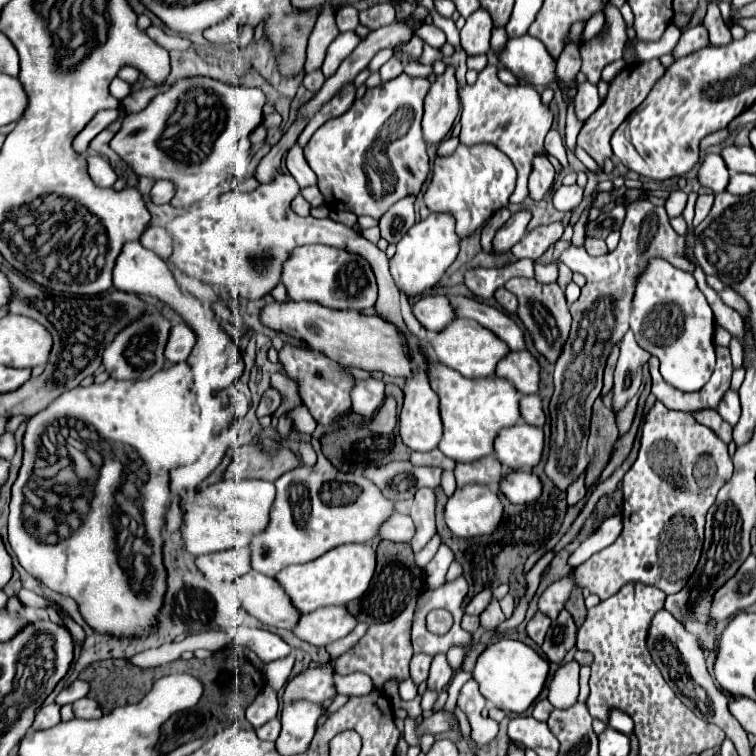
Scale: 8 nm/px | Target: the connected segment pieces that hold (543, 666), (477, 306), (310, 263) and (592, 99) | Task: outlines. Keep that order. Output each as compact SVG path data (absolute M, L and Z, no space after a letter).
M502 638L488 646L476 660L476 666L472 670L472 678L480 686L480 694L496 708L504 712L522 714L526 708L538 698L538 694L544 688L544 682L548 678L548 660L538 656L530 646L524 642Z
M448 296L448 300L452 302L452 306L456 308L454 314L456 318L470 318L476 320L480 326L488 328L490 332L494 332L502 342L508 344L508 348L512 352L524 350L524 338L522 338L522 330L516 326L516 322L502 310L482 304L478 300L472 298L464 298L464 296Z
M322 244L298 246L298 250L292 250L292 256L282 264L280 282L286 286L290 300L314 300L328 308L350 308L362 312L372 308L378 296L376 278L362 256Z
M590 82L580 84L574 106L576 106L576 118L580 122L584 122L600 106L600 96L598 96L596 84L590 84Z

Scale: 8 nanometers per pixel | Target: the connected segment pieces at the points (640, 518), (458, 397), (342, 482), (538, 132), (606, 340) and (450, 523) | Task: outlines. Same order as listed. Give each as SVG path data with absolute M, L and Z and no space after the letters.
M656 402L642 426L638 458L622 480L624 528L620 536L571 574L550 584L538 600L538 610L556 620L574 588L588 588L600 600L616 594L626 582L658 586L666 594L680 592L700 560L706 512L718 490L730 480L732 470L728 446L708 426Z
M404 292L400 300L402 300L402 316L406 320L406 326L418 338L418 350L420 354L424 354L424 360L428 362L430 386L432 390L436 390L440 398L440 418L444 424L444 434L438 444L438 450L456 462L472 462L472 460L492 454L492 442L496 434L504 426L514 426L520 420L520 412L518 412L520 394L516 394L516 388L504 378L494 376L494 378L472 378L470 380L458 374L456 370L434 360L430 346L428 346L428 332L412 316L410 302Z
M318 452L314 466L298 466L282 474L276 482L276 502L270 510L268 526L250 542L252 570L276 576L290 564L312 562L328 550L348 542L368 542L376 538L378 528L394 512L394 504L360 474L336 470Z
M488 64L480 74L474 86L460 88L462 116L460 116L460 144L492 144L502 150L512 164L516 166L518 180L510 196L510 202L520 202L518 198L528 196L528 176L532 170L532 160L540 154L548 154L544 148L544 138L552 126L552 112L542 104L540 94L532 86L508 86L498 80L498 66Z
M650 200L632 202L626 208L626 220L620 232L622 232L620 244L614 252L594 258L584 250L584 246L570 244L558 260L564 262L572 272L584 274L588 280L586 286L582 288L580 298L574 304L570 304L570 314L574 322L564 352L556 362L554 394L548 406L554 428L550 432L552 446L548 448L544 474L560 490L566 490L574 480L578 480L578 476L582 476L588 466L586 442L588 442L592 404L602 392L602 372L606 366L606 358L612 346L620 342L628 332L630 302L634 294L636 276L640 274L640 270L644 270L650 258L664 258L670 264L680 266L682 270L694 272L694 264L684 258L686 248L684 236L678 236L672 230L666 212L662 208L656 208Z
M482 484L456 488L444 506L448 530L458 538L492 534L502 518L502 504L496 492Z

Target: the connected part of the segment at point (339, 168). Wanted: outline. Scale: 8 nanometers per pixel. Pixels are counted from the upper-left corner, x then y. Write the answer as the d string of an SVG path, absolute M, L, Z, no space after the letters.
M400 74L398 78L380 84L378 88L368 88L366 94L356 100L348 112L338 118L322 124L310 142L304 146L304 158L308 166L318 176L318 188L324 196L324 202L330 210L348 210L356 216L372 216L380 218L394 202L408 194L418 194L428 172L428 154L426 140L422 138L422 102L430 88L426 78L410 78L408 74Z

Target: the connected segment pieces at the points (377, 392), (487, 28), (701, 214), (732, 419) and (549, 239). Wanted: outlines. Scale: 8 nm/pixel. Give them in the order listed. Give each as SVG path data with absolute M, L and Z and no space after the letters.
M378 378L354 380L354 388L350 390L352 410L364 418L372 418L378 406L384 402L384 382Z
M484 8L468 16L466 26L460 30L460 44L468 56L478 56L490 52L492 18Z
M700 194L696 200L696 214L694 214L694 226L698 226L710 212L714 202L714 194Z
M730 388L730 390L724 394L724 398L722 398L722 402L720 402L720 408L716 408L716 410L718 410L718 414L720 414L726 422L730 422L732 426L736 426L736 422L738 422L738 418L740 418L740 398L738 398L738 392Z
M560 222L556 224L548 224L548 226L536 226L532 228L518 244L514 244L510 248L510 252L516 258L530 258L530 260L538 260L554 242L560 240L564 232L564 226Z

